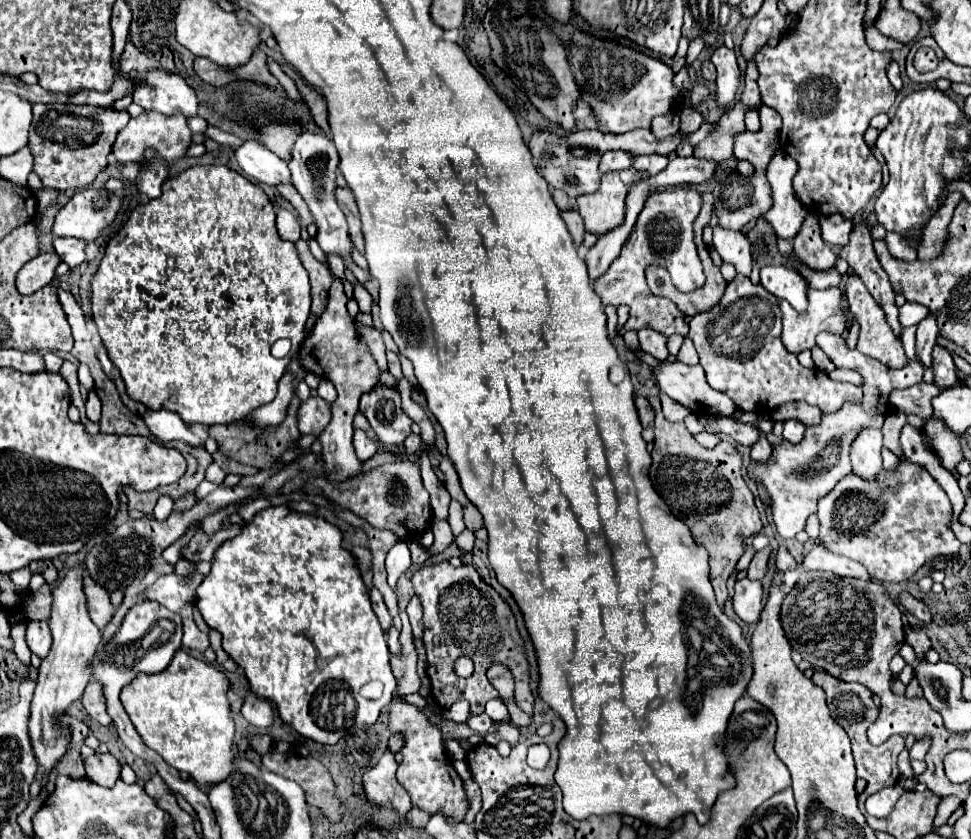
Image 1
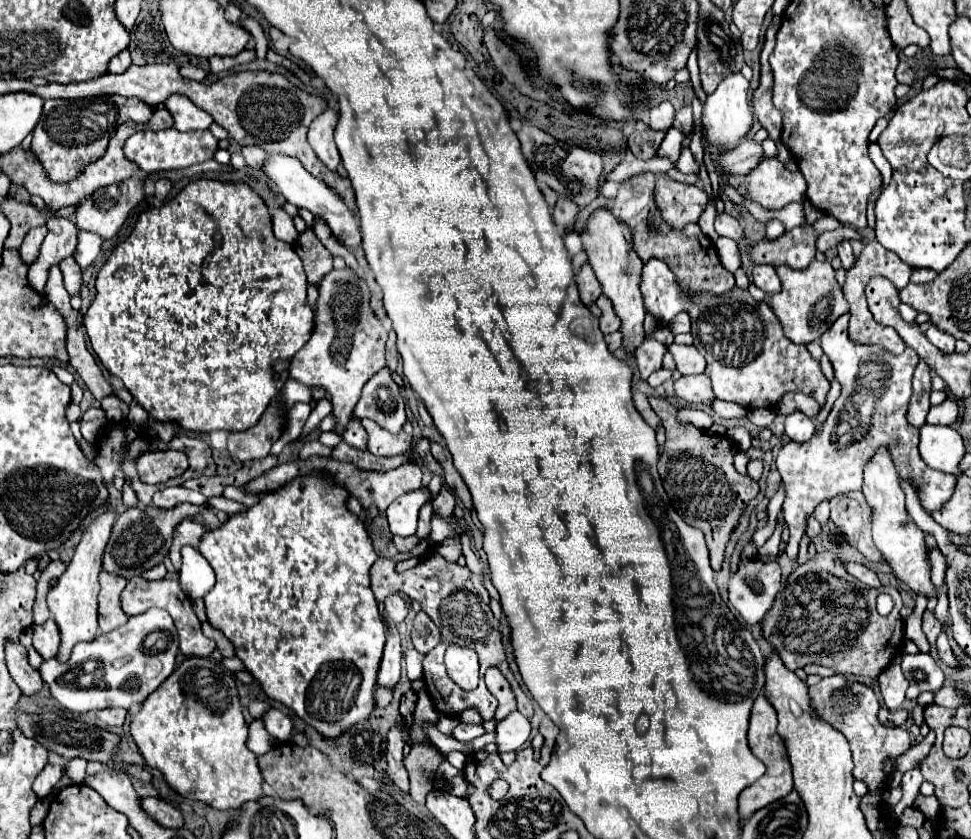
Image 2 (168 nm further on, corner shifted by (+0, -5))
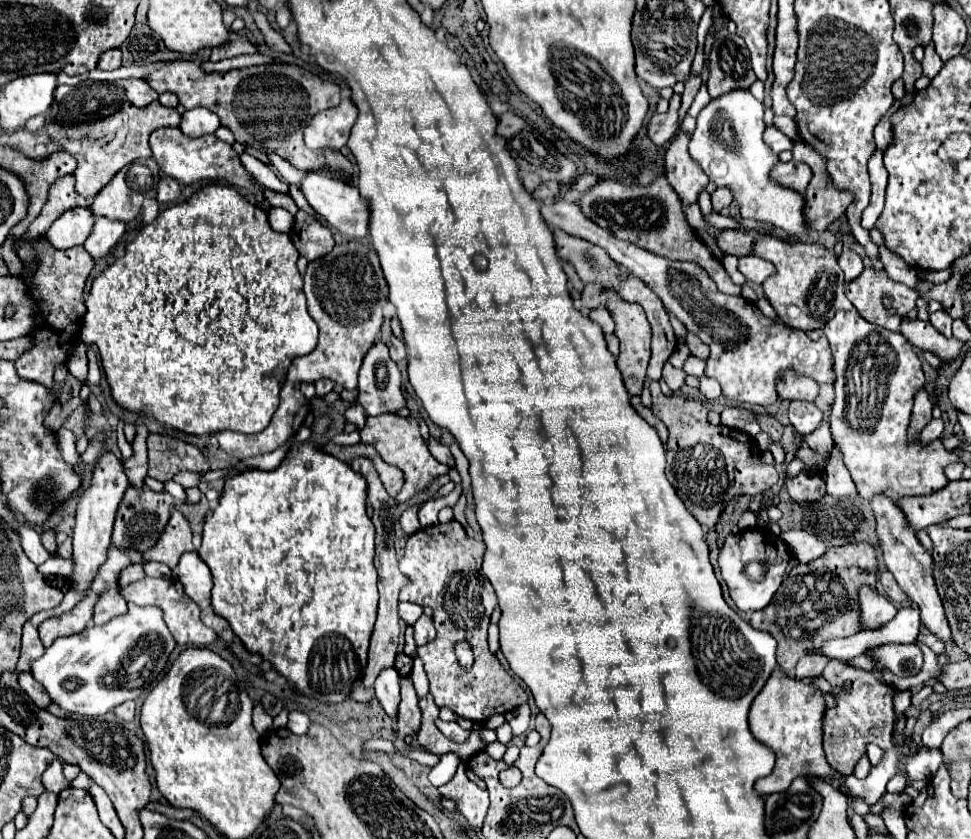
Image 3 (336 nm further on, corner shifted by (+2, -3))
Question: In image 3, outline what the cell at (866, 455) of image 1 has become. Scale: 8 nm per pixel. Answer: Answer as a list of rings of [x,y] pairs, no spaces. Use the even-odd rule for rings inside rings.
[[[879,495],[879,497],[871,499],[871,507],[873,507],[875,517],[877,517],[877,537],[881,539],[881,549],[883,549],[883,559],[885,559],[887,569],[895,575],[899,587],[911,597],[911,601],[917,603],[917,607],[921,611],[921,623],[935,637],[939,637],[945,645],[953,643],[951,629],[949,629],[949,623],[945,619],[943,603],[939,599],[939,593],[937,593],[937,587],[935,587],[935,581],[933,581],[933,559],[931,559],[931,555],[919,543],[915,529],[907,527],[907,519],[905,519],[903,511],[891,499]]]

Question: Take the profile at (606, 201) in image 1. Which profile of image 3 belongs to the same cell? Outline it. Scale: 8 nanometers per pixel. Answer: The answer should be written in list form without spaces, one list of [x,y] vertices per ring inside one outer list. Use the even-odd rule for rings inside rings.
[[[603,291],[603,297],[605,297],[611,317],[615,321],[615,335],[621,341],[621,353],[617,357],[617,367],[623,373],[623,381],[625,381],[629,395],[641,395],[643,383],[645,383],[645,371],[647,371],[647,365],[651,359],[651,349],[649,349],[651,325],[645,317],[643,307],[639,307],[635,303],[623,303],[615,291]]]

